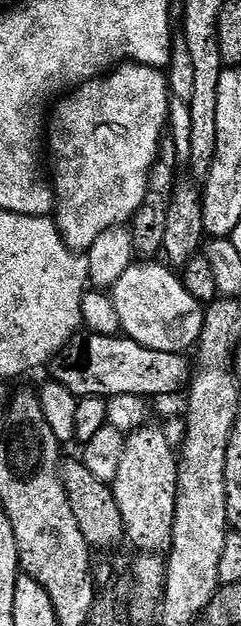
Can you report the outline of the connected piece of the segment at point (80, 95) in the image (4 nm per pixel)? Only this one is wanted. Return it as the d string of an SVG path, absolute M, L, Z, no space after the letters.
M124 62L114 70L102 75L98 80L90 80L84 84L80 84L78 88L66 93L54 105L53 111L49 116L49 127L45 132L45 144L51 148L51 164L49 160L49 168L55 171L53 175L53 187L55 190L55 210L53 219L59 226L59 233L63 236L63 240L69 247L77 253L86 253L88 248L93 246L93 242L97 242L97 238L101 238L101 234L105 234L105 230L117 228L126 225L135 218L135 213L139 211L139 207L143 204L143 199L147 193L147 183L151 177L151 167L155 165L155 160L159 156L159 145L165 136L165 129L169 124L169 117L173 112L173 97L170 88L167 87L167 77L158 68L150 68L144 64L133 64Z

